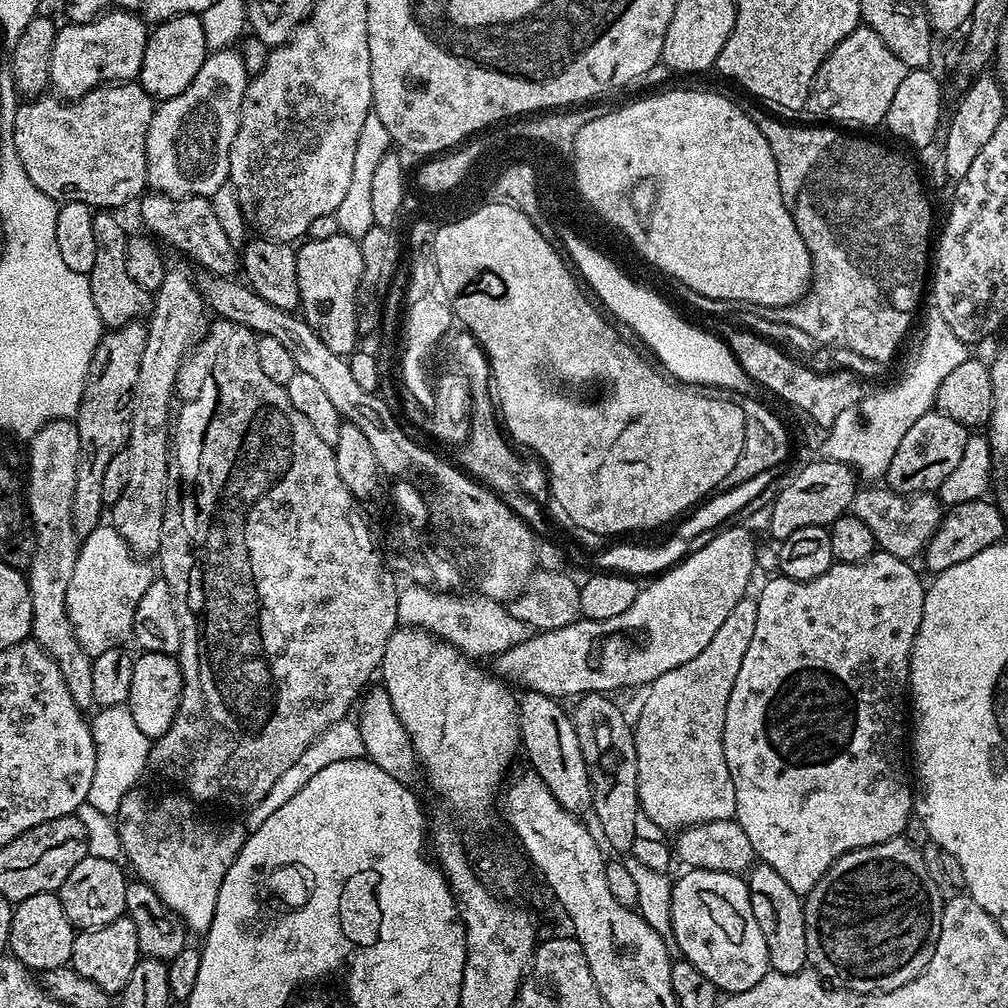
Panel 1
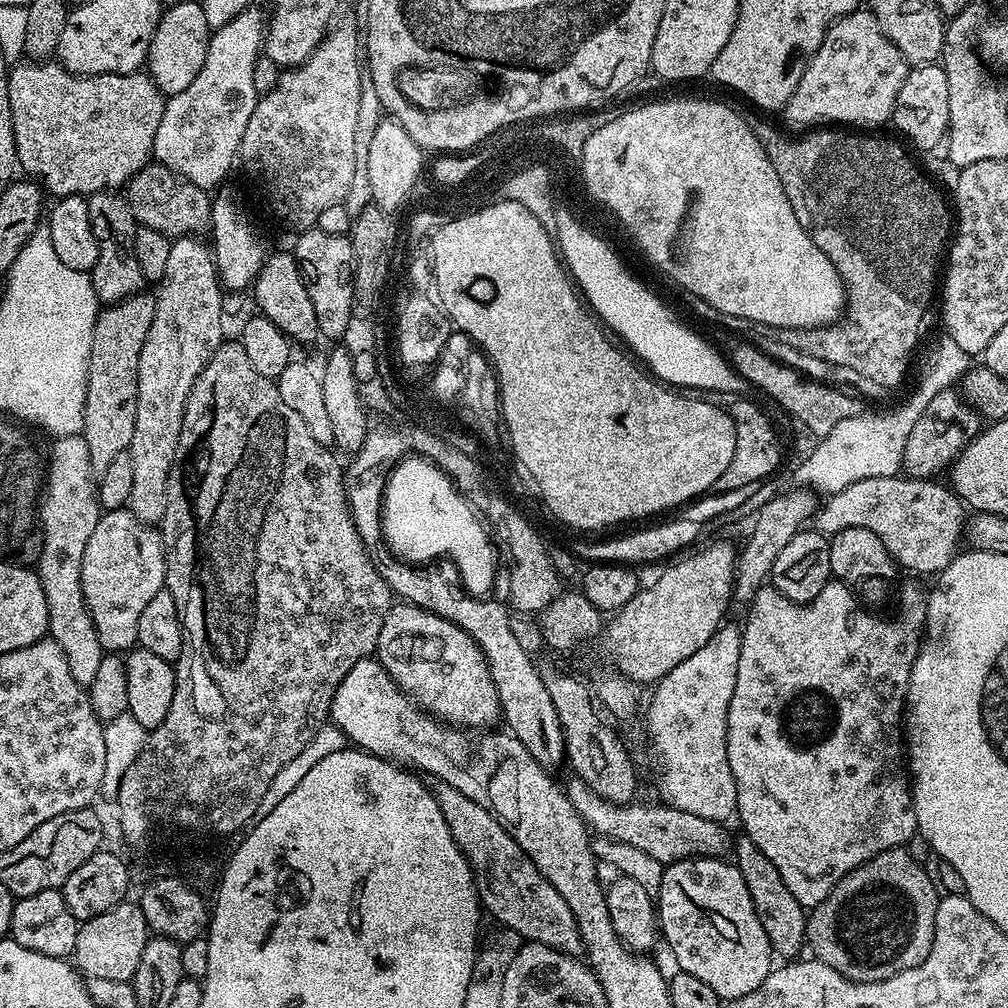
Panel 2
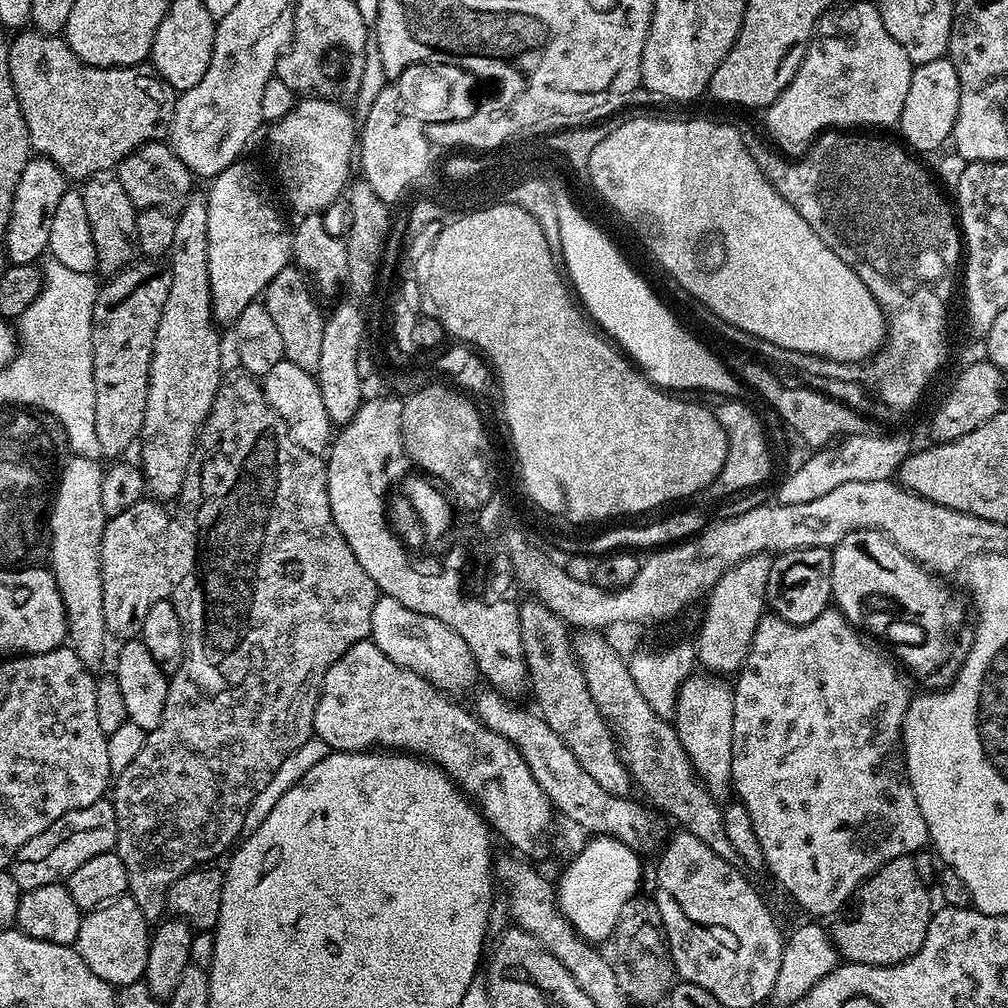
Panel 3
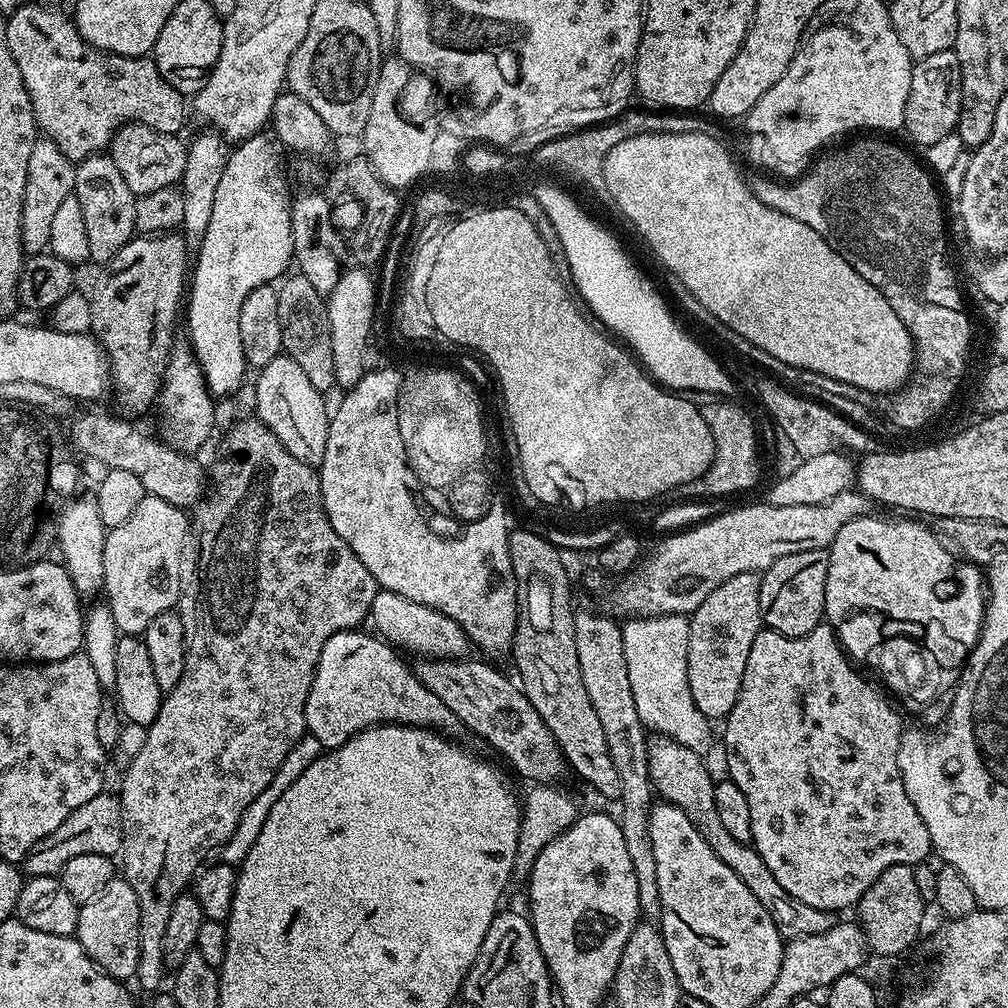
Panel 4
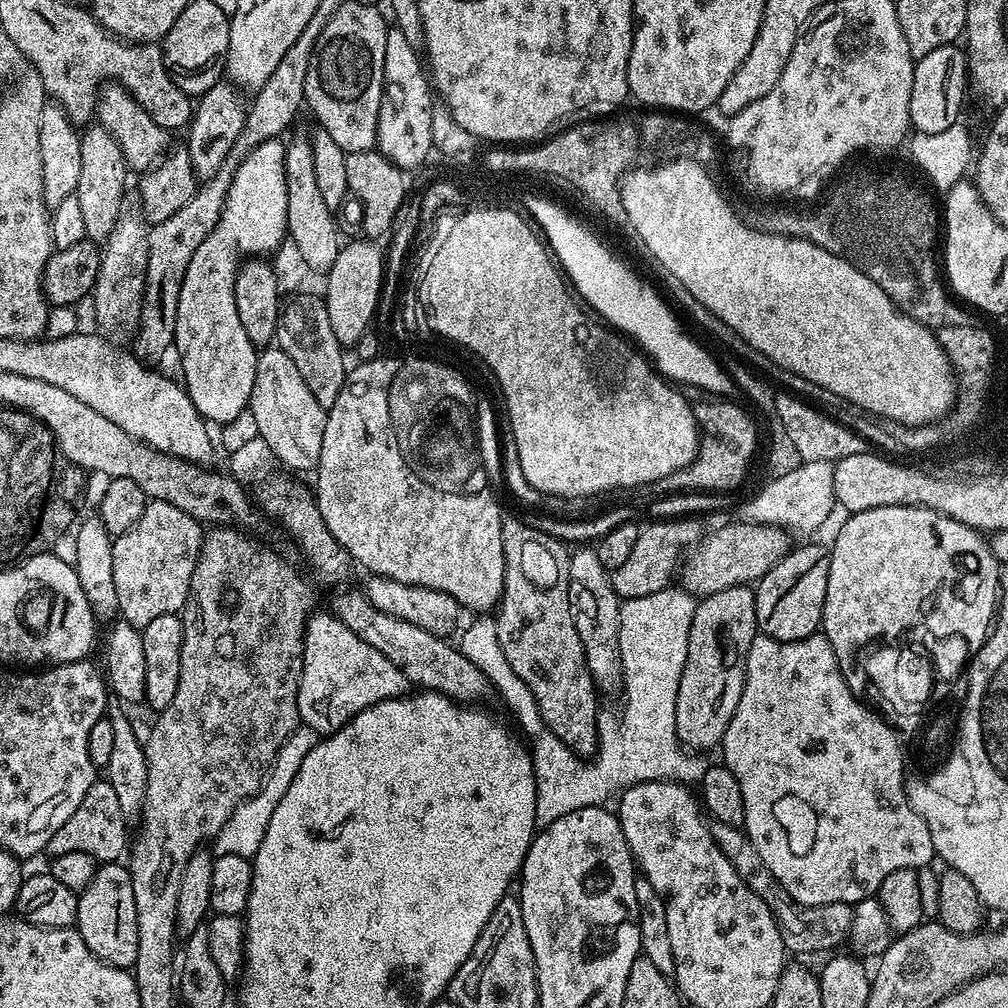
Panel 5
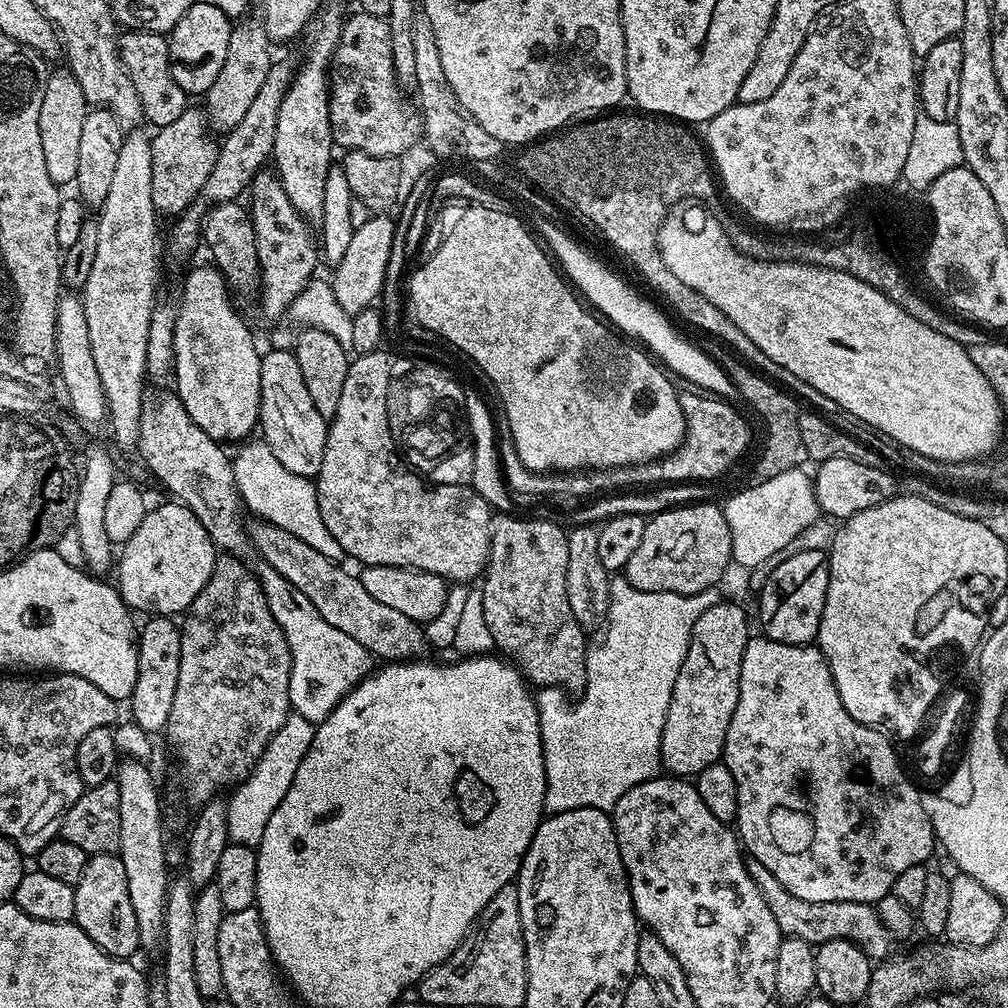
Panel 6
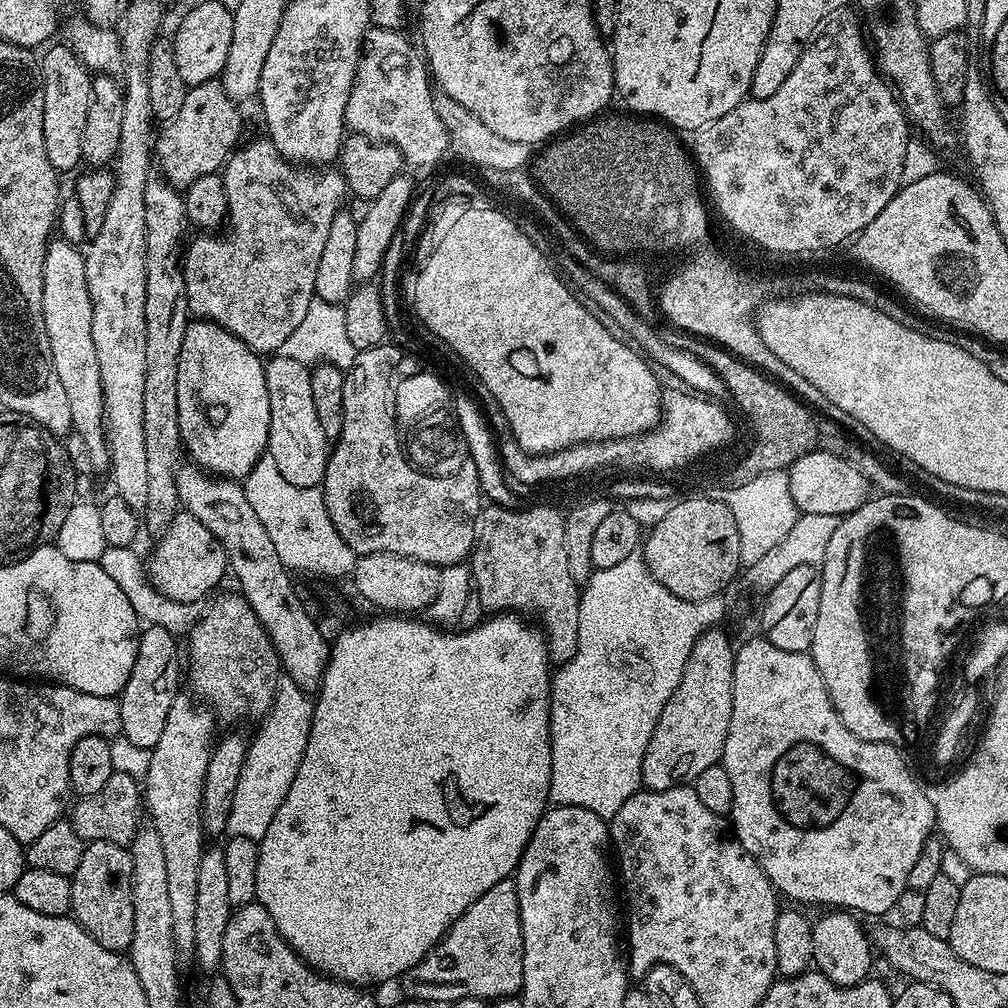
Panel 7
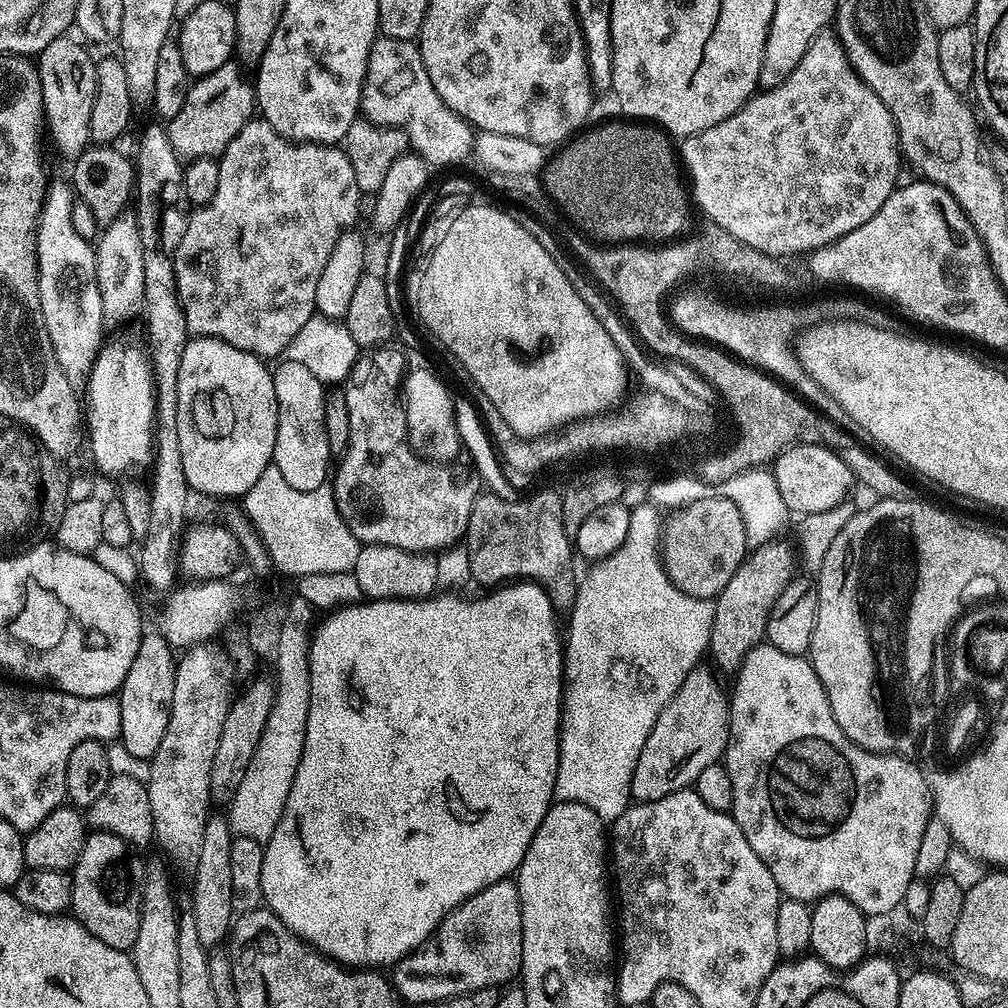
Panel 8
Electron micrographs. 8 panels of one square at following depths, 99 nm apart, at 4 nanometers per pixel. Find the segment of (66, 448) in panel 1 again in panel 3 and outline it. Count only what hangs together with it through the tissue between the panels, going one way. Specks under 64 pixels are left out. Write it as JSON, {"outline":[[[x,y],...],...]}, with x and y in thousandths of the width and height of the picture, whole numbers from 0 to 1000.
{"outline":[[[68,451],[63,465],[59,465],[57,493],[53,508],[55,545],[50,550],[50,566],[61,590],[65,607],[67,629],[66,642],[77,649],[77,653],[88,665],[103,655],[109,628],[105,613],[101,609],[101,569],[99,568],[99,539],[103,529],[105,513],[101,506],[101,474],[103,464],[99,456],[84,452]]]}

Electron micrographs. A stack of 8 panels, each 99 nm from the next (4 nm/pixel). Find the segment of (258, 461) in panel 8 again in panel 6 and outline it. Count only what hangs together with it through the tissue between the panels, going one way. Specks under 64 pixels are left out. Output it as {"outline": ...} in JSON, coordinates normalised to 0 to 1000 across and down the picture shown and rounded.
{"outline":[[[213,264],[205,265],[206,266],[194,266],[184,276],[183,287],[179,290],[179,298],[177,297],[175,322],[173,323],[173,351],[175,352],[173,389],[174,392],[179,394],[181,403],[185,403],[185,411],[188,411],[188,415],[192,415],[192,419],[196,419],[196,423],[200,423],[200,427],[204,427],[204,431],[208,431],[208,435],[219,438],[227,438],[226,437],[238,438],[251,432],[258,415],[258,354],[260,349],[259,346],[254,346],[254,337],[250,334],[250,329],[246,326],[245,319],[230,307],[230,300],[226,296],[228,290],[225,286],[222,274],[218,271],[218,267]]]}

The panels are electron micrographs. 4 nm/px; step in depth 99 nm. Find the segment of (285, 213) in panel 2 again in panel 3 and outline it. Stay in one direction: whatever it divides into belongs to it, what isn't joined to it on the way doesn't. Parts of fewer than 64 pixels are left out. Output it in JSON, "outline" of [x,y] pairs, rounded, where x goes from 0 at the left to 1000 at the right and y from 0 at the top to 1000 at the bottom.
{"outline":[[[307,94],[295,98],[288,113],[267,126],[270,128],[266,131],[266,151],[274,162],[274,175],[282,186],[282,194],[287,204],[294,209],[295,215],[313,214],[320,210],[323,204],[327,204],[327,200],[338,197],[339,191],[346,186],[345,170],[351,167],[351,152],[355,147],[355,123],[350,112],[340,106],[344,107],[336,98]]]}

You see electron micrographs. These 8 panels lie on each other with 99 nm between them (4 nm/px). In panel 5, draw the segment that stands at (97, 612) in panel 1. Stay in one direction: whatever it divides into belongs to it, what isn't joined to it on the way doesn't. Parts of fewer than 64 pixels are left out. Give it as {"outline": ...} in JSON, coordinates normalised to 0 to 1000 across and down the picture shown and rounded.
{"outline":[[[148,495],[135,521],[111,538],[113,582],[117,584],[122,618],[142,625],[160,609],[182,604],[202,534],[200,521],[191,512],[177,506],[177,502],[169,502],[169,498]]]}

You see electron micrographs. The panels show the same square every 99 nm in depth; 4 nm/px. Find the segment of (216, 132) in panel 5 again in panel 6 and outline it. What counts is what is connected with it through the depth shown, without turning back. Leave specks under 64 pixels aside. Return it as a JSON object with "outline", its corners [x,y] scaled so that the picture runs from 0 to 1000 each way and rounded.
{"outline":[[[239,19],[231,27],[228,47],[224,50],[224,63],[220,64],[216,77],[212,77],[212,85],[208,85],[204,92],[206,122],[218,133],[228,130],[232,125],[236,125],[236,121],[240,121],[240,116],[244,114],[244,109],[256,93],[260,81],[264,81],[264,73],[272,63],[270,52],[266,49],[268,47],[266,35],[253,19],[250,19],[251,21],[246,19]]]}

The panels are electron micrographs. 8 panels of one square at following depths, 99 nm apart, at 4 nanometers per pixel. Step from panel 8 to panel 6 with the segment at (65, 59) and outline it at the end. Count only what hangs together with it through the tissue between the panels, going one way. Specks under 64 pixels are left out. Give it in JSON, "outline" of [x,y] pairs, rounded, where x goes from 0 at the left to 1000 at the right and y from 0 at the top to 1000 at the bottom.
{"outline":[[[66,69],[53,70],[46,81],[46,93],[42,93],[42,109],[38,113],[38,130],[42,133],[42,153],[46,156],[46,169],[58,185],[70,184],[77,173],[77,148],[81,133],[81,121],[89,104],[77,85],[75,76]]]}

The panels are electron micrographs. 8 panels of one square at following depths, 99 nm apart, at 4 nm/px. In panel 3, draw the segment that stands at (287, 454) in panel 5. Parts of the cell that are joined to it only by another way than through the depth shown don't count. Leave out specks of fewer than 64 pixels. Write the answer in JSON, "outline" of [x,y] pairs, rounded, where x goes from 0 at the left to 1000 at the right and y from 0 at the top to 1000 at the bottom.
{"outline":[[[280,356],[276,363],[270,364],[260,375],[260,384],[264,399],[284,419],[292,438],[300,442],[300,446],[308,446],[314,450],[324,449],[331,436],[331,422],[323,411],[323,403],[319,400],[319,387],[313,372],[300,363],[292,363],[292,359]]]}

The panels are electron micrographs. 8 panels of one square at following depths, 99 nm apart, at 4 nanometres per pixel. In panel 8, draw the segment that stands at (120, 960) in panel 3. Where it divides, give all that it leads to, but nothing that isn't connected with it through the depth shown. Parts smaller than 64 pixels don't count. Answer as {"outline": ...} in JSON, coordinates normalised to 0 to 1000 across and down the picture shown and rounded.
{"outline":[[[92,824],[83,832],[81,847],[70,862],[70,908],[93,931],[113,938],[113,942],[127,944],[137,931],[137,915],[141,911],[145,856],[132,838],[108,825]]]}

